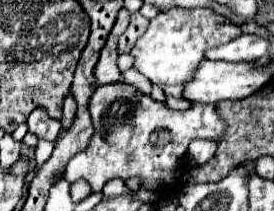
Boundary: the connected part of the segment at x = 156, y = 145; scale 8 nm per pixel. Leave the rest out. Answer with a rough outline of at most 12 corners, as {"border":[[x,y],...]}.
{"border":[[126,83],[90,99],[94,135],[64,179],[182,185],[188,143],[226,129],[210,103],[172,111]]}

